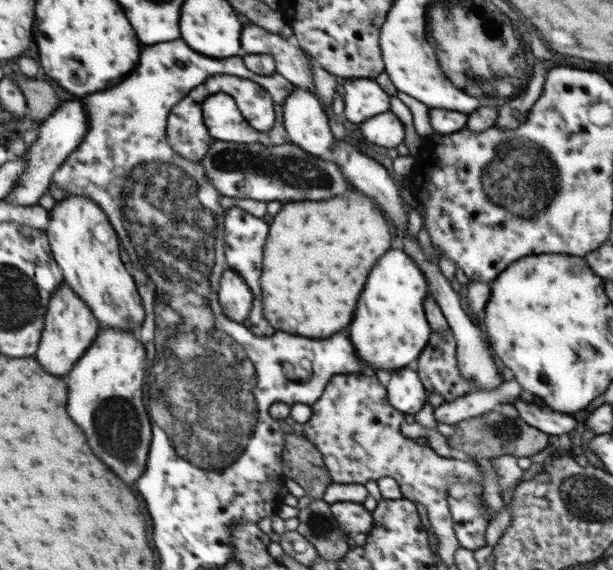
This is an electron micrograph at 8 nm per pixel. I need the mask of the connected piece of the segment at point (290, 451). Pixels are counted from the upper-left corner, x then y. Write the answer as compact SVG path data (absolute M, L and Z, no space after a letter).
M294 434L285 435L282 473L299 483L312 500L322 500L326 488L333 483L322 453L306 437Z

